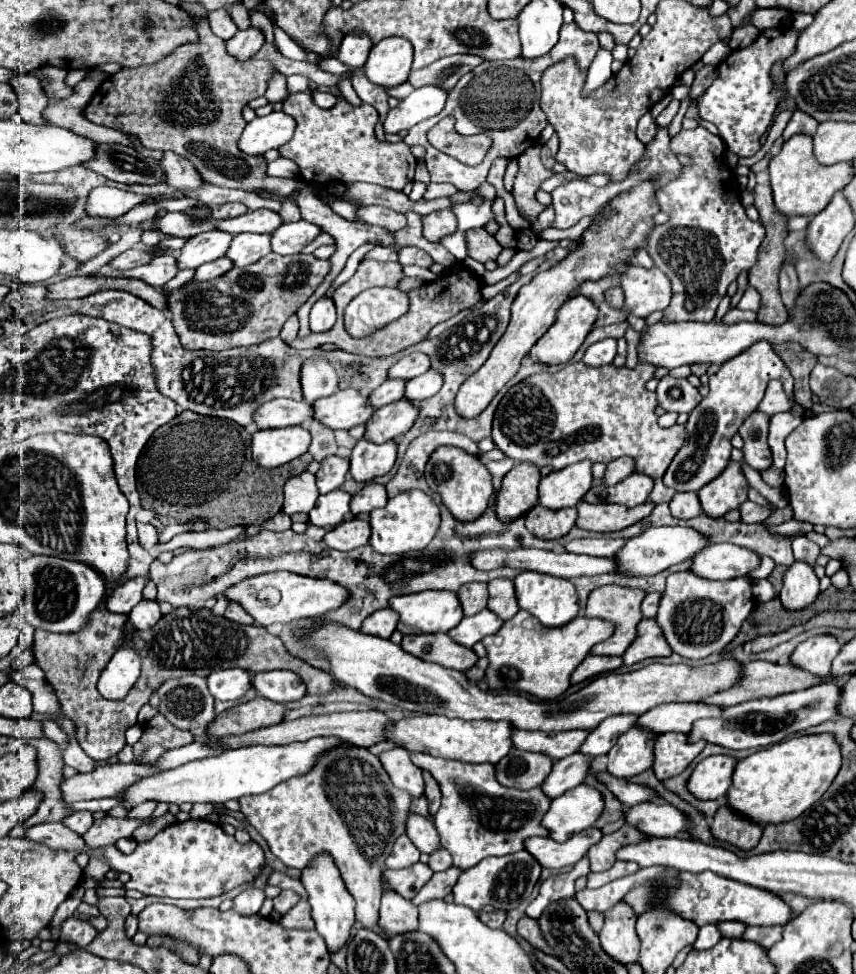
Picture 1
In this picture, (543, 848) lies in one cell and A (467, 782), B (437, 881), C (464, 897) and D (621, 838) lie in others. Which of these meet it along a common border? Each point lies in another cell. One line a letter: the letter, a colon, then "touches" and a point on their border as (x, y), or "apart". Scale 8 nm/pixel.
A: touches (534, 836)
B: apart
C: touches (534, 858)
D: touches (593, 845)

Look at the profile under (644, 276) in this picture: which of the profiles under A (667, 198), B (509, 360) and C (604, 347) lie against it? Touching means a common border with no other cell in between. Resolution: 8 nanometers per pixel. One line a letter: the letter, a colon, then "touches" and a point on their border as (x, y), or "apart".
A: touches (670, 285)
B: touches (625, 267)
C: apart

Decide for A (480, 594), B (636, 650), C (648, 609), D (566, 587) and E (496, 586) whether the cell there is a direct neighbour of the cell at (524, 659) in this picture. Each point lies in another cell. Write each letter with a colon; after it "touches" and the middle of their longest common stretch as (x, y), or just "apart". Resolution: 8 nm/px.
A: apart
B: apart
C: apart
D: touches (546, 626)
E: touches (512, 616)

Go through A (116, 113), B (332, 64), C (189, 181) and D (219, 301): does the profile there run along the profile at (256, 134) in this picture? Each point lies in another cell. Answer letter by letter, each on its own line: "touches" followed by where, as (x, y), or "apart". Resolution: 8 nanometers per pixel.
A: touches (243, 150)
B: apart
C: apart
D: apart

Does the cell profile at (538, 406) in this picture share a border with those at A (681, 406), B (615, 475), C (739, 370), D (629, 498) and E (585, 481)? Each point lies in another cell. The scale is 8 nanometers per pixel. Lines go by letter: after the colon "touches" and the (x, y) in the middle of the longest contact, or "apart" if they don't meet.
A: touches (656, 398)
B: touches (624, 457)
C: touches (677, 451)
D: touches (644, 474)
E: touches (573, 464)

